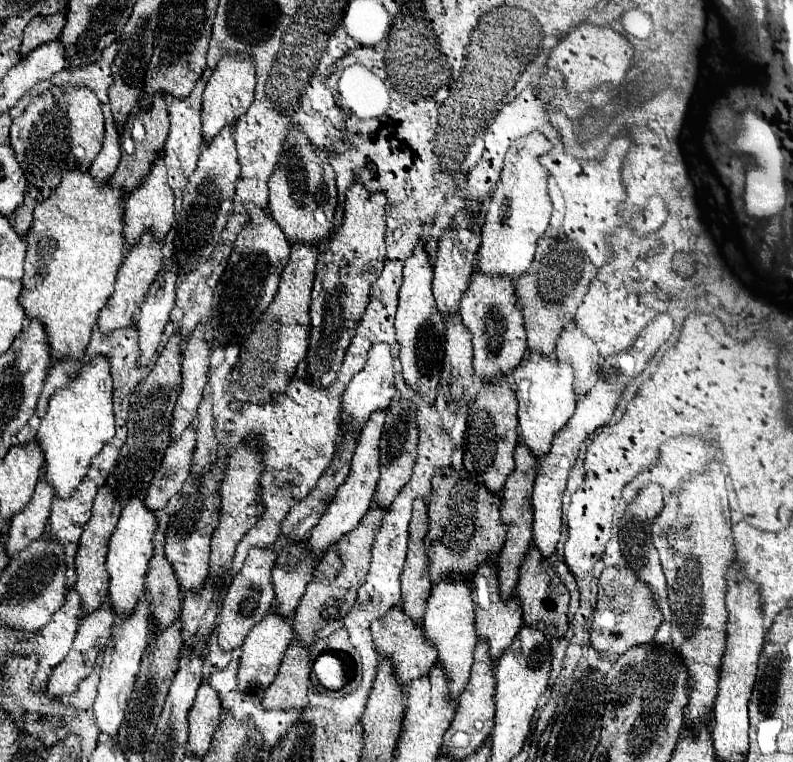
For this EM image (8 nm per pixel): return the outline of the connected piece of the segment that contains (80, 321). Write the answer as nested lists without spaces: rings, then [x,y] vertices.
[[[70,169],[62,175],[60,185],[48,195],[48,199],[36,203],[34,221],[28,231],[28,253],[26,253],[26,273],[24,273],[24,291],[20,303],[28,317],[38,317],[50,341],[50,351],[54,359],[76,357],[82,359],[86,345],[90,341],[92,327],[98,321],[100,309],[106,305],[106,299],[114,291],[114,281],[118,267],[126,255],[124,243],[124,193],[122,189],[110,187],[108,181],[96,183],[88,171]]]

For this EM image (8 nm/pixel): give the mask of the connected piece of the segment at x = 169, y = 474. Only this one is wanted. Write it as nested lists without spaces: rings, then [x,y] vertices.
[[[190,425],[180,439],[170,441],[160,469],[154,473],[154,479],[148,487],[146,505],[152,511],[160,511],[168,499],[180,493],[184,481],[190,477],[192,453],[196,447],[196,429]]]

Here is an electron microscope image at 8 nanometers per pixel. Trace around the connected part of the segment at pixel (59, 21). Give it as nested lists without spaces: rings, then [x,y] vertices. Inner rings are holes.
[[[58,11],[50,17],[34,17],[24,29],[24,41],[20,47],[20,55],[26,55],[28,51],[32,51],[34,47],[38,47],[42,43],[58,39],[64,23],[66,23],[64,11]]]

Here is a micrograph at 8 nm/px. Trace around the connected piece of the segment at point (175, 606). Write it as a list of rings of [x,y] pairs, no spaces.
[[[158,529],[154,537],[154,555],[148,565],[144,589],[152,599],[150,611],[158,629],[164,629],[170,623],[174,623],[174,619],[180,615],[182,609],[182,593],[174,569],[170,567],[170,561],[164,555],[164,545],[166,545],[166,529]]]

